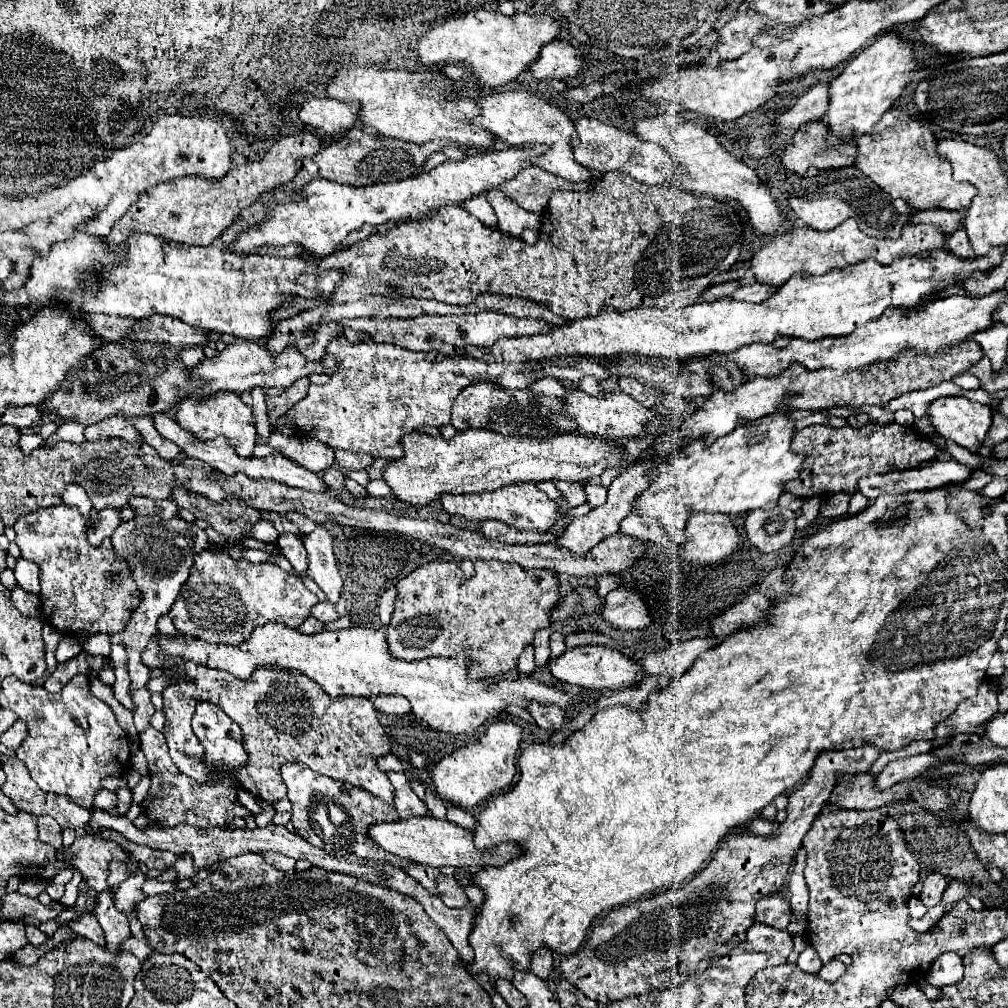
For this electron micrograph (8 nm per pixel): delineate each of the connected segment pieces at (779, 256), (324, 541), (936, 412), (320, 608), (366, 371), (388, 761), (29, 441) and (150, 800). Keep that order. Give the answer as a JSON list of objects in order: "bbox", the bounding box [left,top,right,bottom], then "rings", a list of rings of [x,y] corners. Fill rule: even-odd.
[{"bbox":[750,219,946,287],"rings":[[[854,219],[844,221],[842,225],[838,225],[836,229],[830,229],[830,231],[816,231],[806,225],[800,225],[800,227],[794,227],[786,233],[782,233],[782,235],[772,237],[762,249],[758,249],[752,255],[750,267],[752,267],[756,279],[770,277],[770,283],[780,287],[794,273],[822,275],[822,273],[830,271],[832,267],[846,267],[846,265],[852,265],[852,263],[864,261],[864,259],[876,259],[882,265],[890,265],[898,257],[914,255],[914,251],[930,251],[934,247],[942,247],[944,239],[946,239],[946,235],[940,229],[936,229],[934,225],[908,225],[902,231],[902,237],[898,237],[896,241],[866,237],[858,229]],[[768,271],[772,271],[772,273],[768,275]]]},{"bbox":[304,525,342,603],"rings":[[[316,525],[316,529],[304,537],[304,545],[308,551],[308,575],[326,593],[326,597],[336,603],[342,587],[342,577],[338,573],[332,549],[332,535],[322,525]]]},{"bbox":[926,397,992,453],"rings":[[[940,397],[930,403],[926,415],[940,437],[972,453],[980,449],[982,437],[986,437],[992,421],[992,409],[988,405],[966,397]]]},{"bbox":[312,601,338,623],"rings":[[[322,601],[312,609],[312,617],[320,619],[324,623],[330,623],[330,621],[338,619],[338,613],[336,613],[336,609],[334,609],[334,605],[330,601]]]},{"bbox":[286,337,618,459],"rings":[[[334,337],[330,345],[326,347],[328,353],[334,353],[340,361],[338,373],[330,375],[330,381],[326,385],[310,385],[308,395],[294,405],[286,413],[294,421],[294,429],[298,435],[306,435],[312,439],[318,439],[326,443],[332,449],[350,449],[350,451],[364,451],[370,453],[372,457],[384,457],[384,459],[394,459],[402,457],[402,445],[400,439],[406,433],[412,433],[416,427],[422,425],[434,425],[442,427],[450,423],[450,411],[456,395],[460,393],[462,387],[478,383],[478,381],[494,381],[496,385],[506,385],[510,389],[524,389],[536,379],[542,377],[556,377],[562,381],[580,381],[584,375],[594,375],[596,379],[604,381],[610,375],[606,373],[602,361],[608,359],[618,359],[618,357],[584,357],[578,369],[562,369],[562,367],[548,367],[546,371],[526,371],[528,367],[538,367],[538,361],[528,361],[526,365],[496,365],[488,361],[478,361],[474,357],[444,357],[436,351],[432,353],[414,353],[406,351],[396,345],[386,345],[386,343],[362,343],[362,345],[350,345],[348,341],[342,341],[342,337]]]},{"bbox":[378,753,402,773],"rings":[[[392,753],[380,757],[380,759],[378,759],[378,767],[380,767],[382,771],[386,771],[386,773],[388,773],[388,771],[402,771],[400,759],[398,759],[396,755],[392,755]]]},{"bbox":[20,433,44,455],"rings":[[[24,433],[24,435],[20,437],[20,445],[22,445],[24,455],[30,455],[34,449],[38,449],[42,441],[44,441],[44,439],[42,439],[38,433]]]},{"bbox":[140,727,250,827],"rings":[[[148,727],[144,733],[140,733],[140,749],[144,751],[144,755],[148,759],[150,779],[152,779],[152,787],[140,805],[142,813],[150,819],[150,825],[174,827],[180,823],[188,823],[195,827],[223,827],[234,817],[243,818],[250,815],[250,811],[246,807],[236,803],[238,795],[234,791],[230,791],[230,787],[238,787],[238,783],[220,779],[214,785],[202,785],[202,783],[196,783],[194,779],[186,777],[184,773],[180,773],[178,767],[172,765],[164,735],[160,731],[156,731],[154,727]],[[230,805],[238,805],[238,809],[230,809]]]}]

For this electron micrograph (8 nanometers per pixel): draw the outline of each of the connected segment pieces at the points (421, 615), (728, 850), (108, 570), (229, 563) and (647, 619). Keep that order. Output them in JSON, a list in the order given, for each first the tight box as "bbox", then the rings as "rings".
[{"bbox":[386,561,560,677],"rings":[[[434,561],[418,567],[398,583],[400,599],[392,621],[386,629],[390,651],[398,659],[414,661],[418,657],[458,657],[468,655],[478,661],[474,677],[492,677],[498,673],[518,671],[518,657],[526,645],[532,643],[534,633],[550,627],[550,609],[560,599],[558,579],[550,569],[524,569],[510,561],[476,561],[476,575],[464,577],[456,563]]]},{"bbox":[558,745,880,1005],"rings":[[[864,745],[862,749],[850,749],[842,753],[820,753],[818,761],[808,773],[808,779],[804,779],[804,785],[800,785],[788,796],[786,807],[788,817],[784,823],[780,823],[780,827],[772,837],[734,835],[720,845],[712,861],[694,879],[684,883],[684,887],[674,891],[664,891],[654,897],[634,901],[622,909],[610,911],[608,917],[604,917],[592,929],[592,935],[582,943],[582,951],[562,959],[558,967],[558,975],[574,983],[586,997],[606,1005],[610,1001],[618,1001],[624,997],[666,989],[674,975],[690,977],[704,973],[708,967],[704,965],[704,961],[710,963],[712,959],[728,955],[730,949],[738,947],[746,939],[746,931],[754,923],[756,901],[766,895],[776,895],[776,891],[782,887],[782,883],[788,877],[792,857],[800,849],[804,833],[810,829],[820,809],[826,805],[836,785],[836,779],[842,775],[866,773],[872,767],[872,763],[878,759],[878,755],[880,749],[874,749],[874,745]]]},{"bbox":[14,505,142,635],"rings":[[[54,505],[20,515],[14,531],[20,557],[40,567],[40,615],[48,625],[64,635],[114,635],[126,627],[130,615],[140,605],[142,593],[132,579],[130,567],[118,559],[110,539],[98,547],[88,543],[88,519],[78,509]]]},{"bbox":[168,551,318,645],"rings":[[[202,551],[194,557],[190,577],[182,585],[182,593],[168,615],[178,633],[186,637],[216,645],[242,645],[256,627],[270,621],[298,629],[310,617],[310,609],[316,603],[318,597],[310,593],[298,577],[288,575],[272,561],[254,565],[246,559],[234,561],[226,551]]]},{"bbox":[602,587,654,631],"rings":[[[618,587],[614,593],[606,595],[606,607],[602,611],[604,619],[610,621],[618,629],[634,631],[634,629],[646,629],[654,621],[650,607],[646,603],[646,597],[638,593],[636,587]]]}]

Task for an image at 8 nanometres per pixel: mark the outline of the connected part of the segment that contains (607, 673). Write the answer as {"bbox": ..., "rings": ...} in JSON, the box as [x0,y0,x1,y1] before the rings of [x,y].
{"bbox":[548,645,644,691],"rings":[[[582,645],[574,649],[566,649],[560,657],[552,657],[548,661],[550,673],[568,685],[578,685],[584,689],[596,689],[596,691],[616,691],[624,687],[632,687],[644,677],[644,669],[638,665],[638,661],[628,659],[616,649],[602,647],[602,645]]]}

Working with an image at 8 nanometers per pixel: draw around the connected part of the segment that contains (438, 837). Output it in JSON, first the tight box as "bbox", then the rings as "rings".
{"bbox":[368,817,520,867],"rings":[[[410,817],[398,819],[394,823],[378,823],[368,827],[368,837],[384,851],[398,855],[402,859],[430,865],[430,867],[488,867],[488,865],[504,865],[514,859],[520,849],[516,845],[498,845],[492,851],[478,851],[472,843],[472,833],[458,829],[458,825],[450,825],[450,821],[440,821],[434,817]]]}

